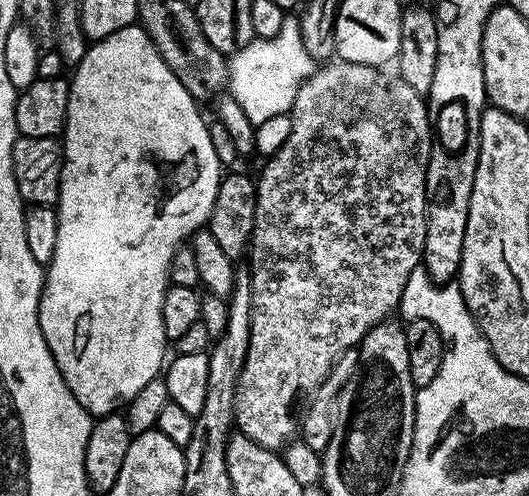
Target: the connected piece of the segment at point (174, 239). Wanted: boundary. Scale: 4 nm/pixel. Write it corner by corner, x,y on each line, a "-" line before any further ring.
139,26
123,28
110,34
104,40
95,41
89,47
82,62
75,65
73,76
68,85
68,113
62,133
64,165
60,175
60,199
54,209
57,216
58,243
54,246
54,258
46,265
44,292
40,295
38,322
42,326
42,334
46,338
46,346
50,346
50,354
58,362
58,370
62,370
62,378
66,378
66,386
82,402
82,406
94,418
108,416
117,411
116,403
127,402
146,386
146,382
157,379
166,364
164,351
170,348
166,330
162,326
162,302
166,298
166,290
170,286
171,262
175,252
199,228
205,227
210,218
210,210
214,210
214,198
218,198
218,186
222,175
222,165
214,154
213,143
210,142
208,124
200,117
198,102
188,93
186,86
174,78
174,70
162,62
162,54
154,46
154,42

